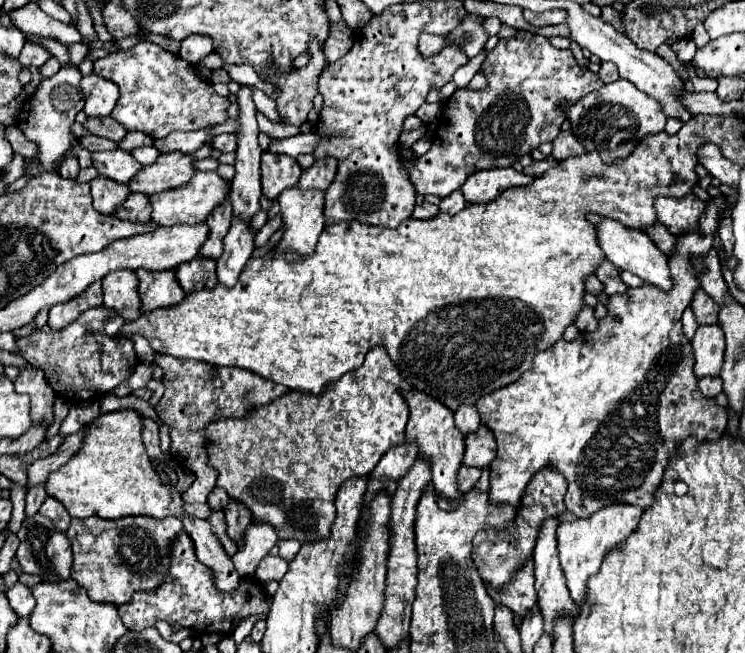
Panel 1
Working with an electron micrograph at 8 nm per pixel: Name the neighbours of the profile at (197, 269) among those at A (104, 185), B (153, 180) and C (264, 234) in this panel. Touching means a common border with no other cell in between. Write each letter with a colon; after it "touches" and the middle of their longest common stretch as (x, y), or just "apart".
A: apart
B: apart
C: apart

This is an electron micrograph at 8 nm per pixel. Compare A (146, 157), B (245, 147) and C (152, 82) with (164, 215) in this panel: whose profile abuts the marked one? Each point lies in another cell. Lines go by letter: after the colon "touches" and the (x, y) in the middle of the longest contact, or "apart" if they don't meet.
A: apart
B: touches (229, 191)
C: apart

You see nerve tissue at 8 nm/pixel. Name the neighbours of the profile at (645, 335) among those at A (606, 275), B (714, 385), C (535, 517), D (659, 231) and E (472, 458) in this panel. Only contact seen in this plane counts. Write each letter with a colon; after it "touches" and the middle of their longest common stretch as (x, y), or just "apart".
A: touches (620, 294)
B: touches (701, 391)
C: touches (537, 474)
D: touches (674, 246)
E: touches (495, 442)

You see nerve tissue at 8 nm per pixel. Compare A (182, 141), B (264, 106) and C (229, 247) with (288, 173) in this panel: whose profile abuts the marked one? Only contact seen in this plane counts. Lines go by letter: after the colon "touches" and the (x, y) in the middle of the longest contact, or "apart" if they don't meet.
A: apart
B: apart
C: apart

